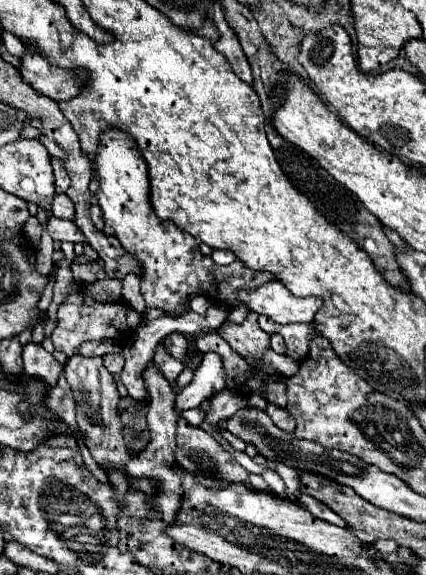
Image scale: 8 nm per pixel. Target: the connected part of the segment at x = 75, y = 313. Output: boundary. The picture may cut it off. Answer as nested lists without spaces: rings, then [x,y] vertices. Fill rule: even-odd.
[[[74,292],[66,298],[66,302],[58,308],[58,326],[52,332],[52,342],[56,350],[62,350],[66,356],[74,356],[78,346],[86,340],[112,340],[120,346],[130,344],[132,334],[144,324],[144,314],[134,310],[124,298],[118,302],[96,302],[94,298],[86,298],[86,294]]]

